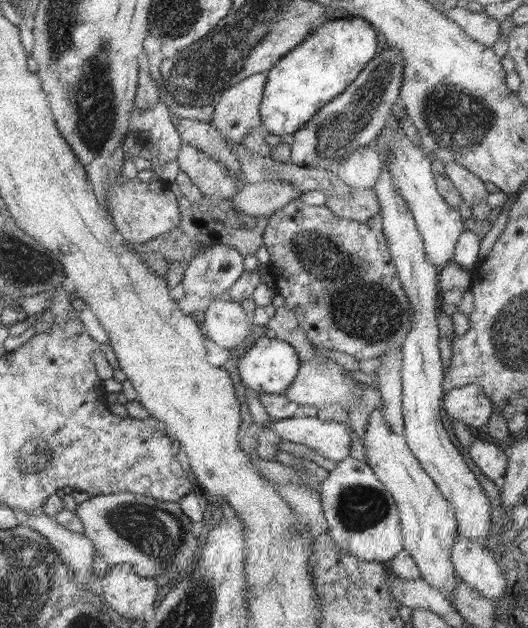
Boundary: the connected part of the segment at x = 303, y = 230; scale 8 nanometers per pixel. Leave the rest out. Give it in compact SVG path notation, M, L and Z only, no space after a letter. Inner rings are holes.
M296 198L269 218L262 234L270 259L274 288L293 312L314 349L339 350L356 360L380 357L386 347L402 344L413 322L414 307L402 289L382 226L381 214L365 222L336 217L326 207L308 205Z

